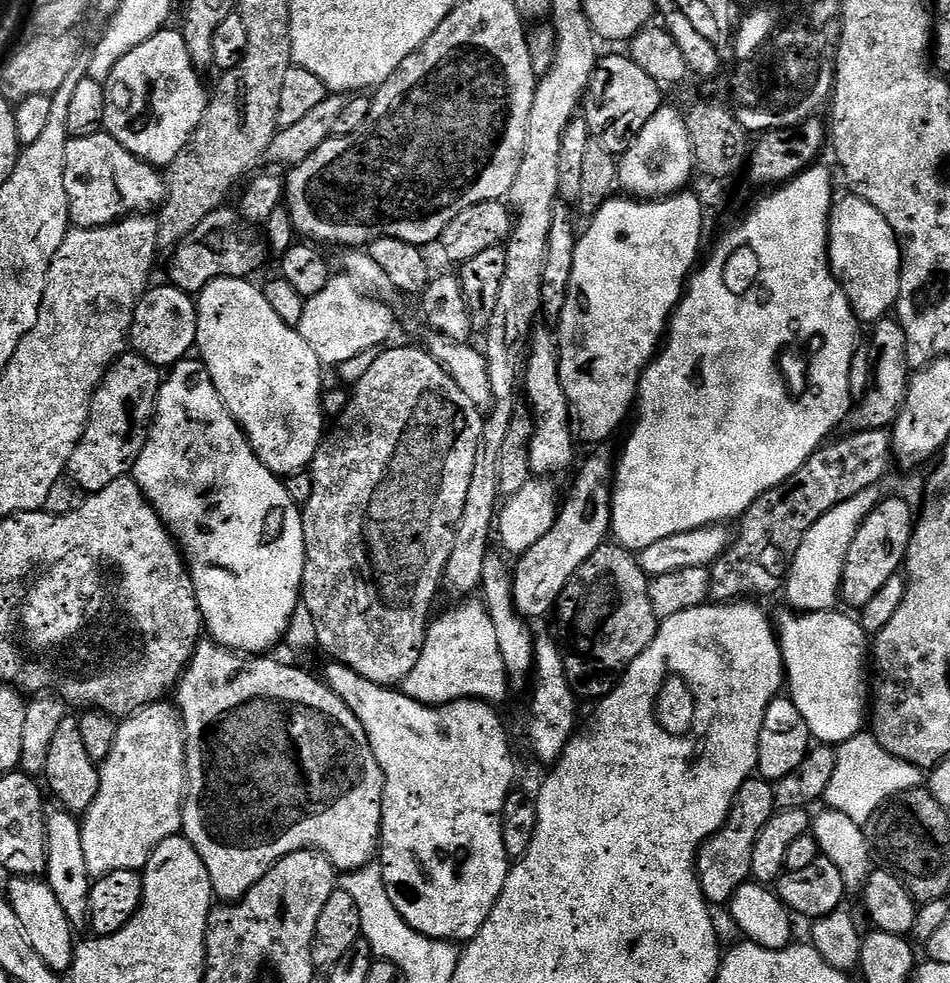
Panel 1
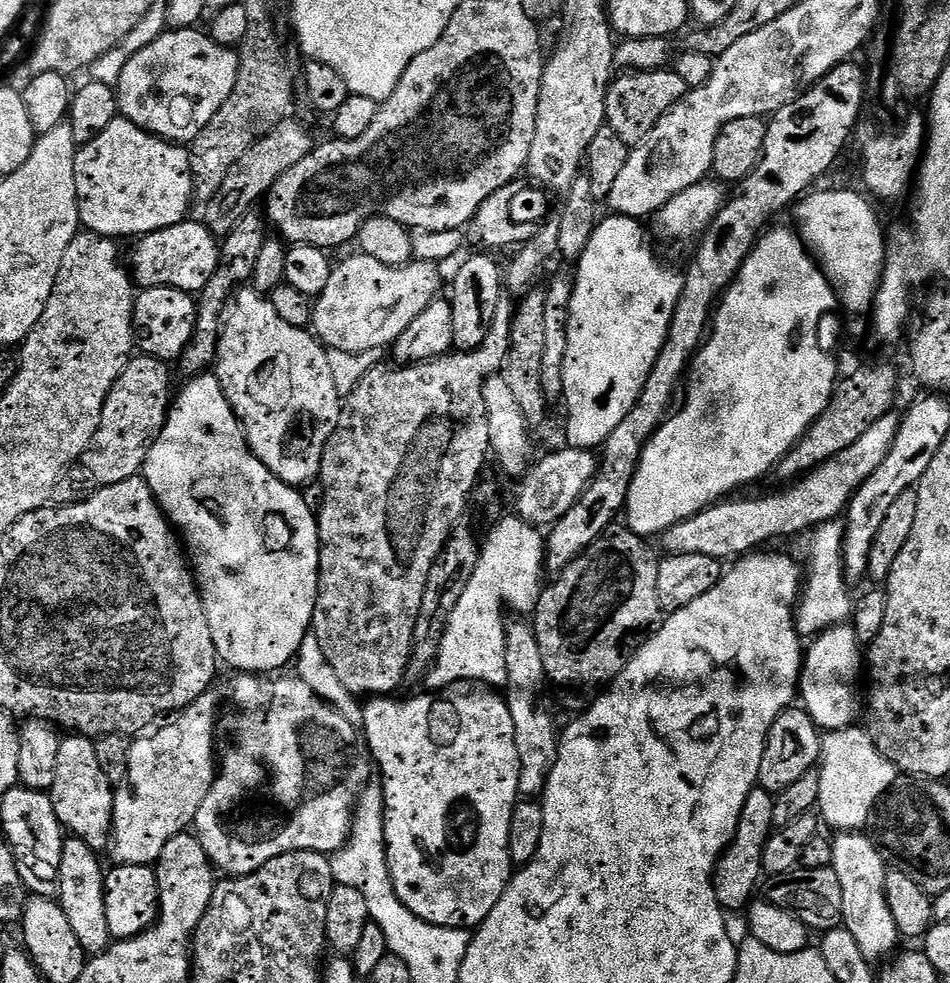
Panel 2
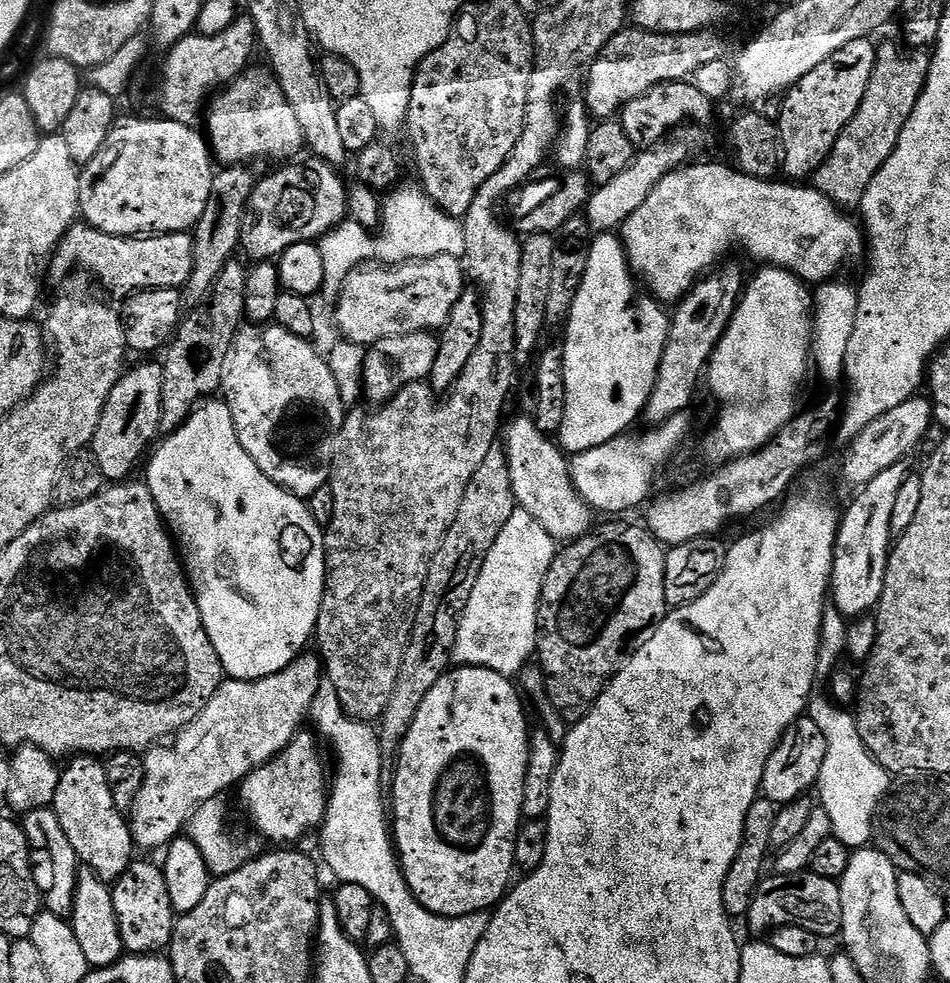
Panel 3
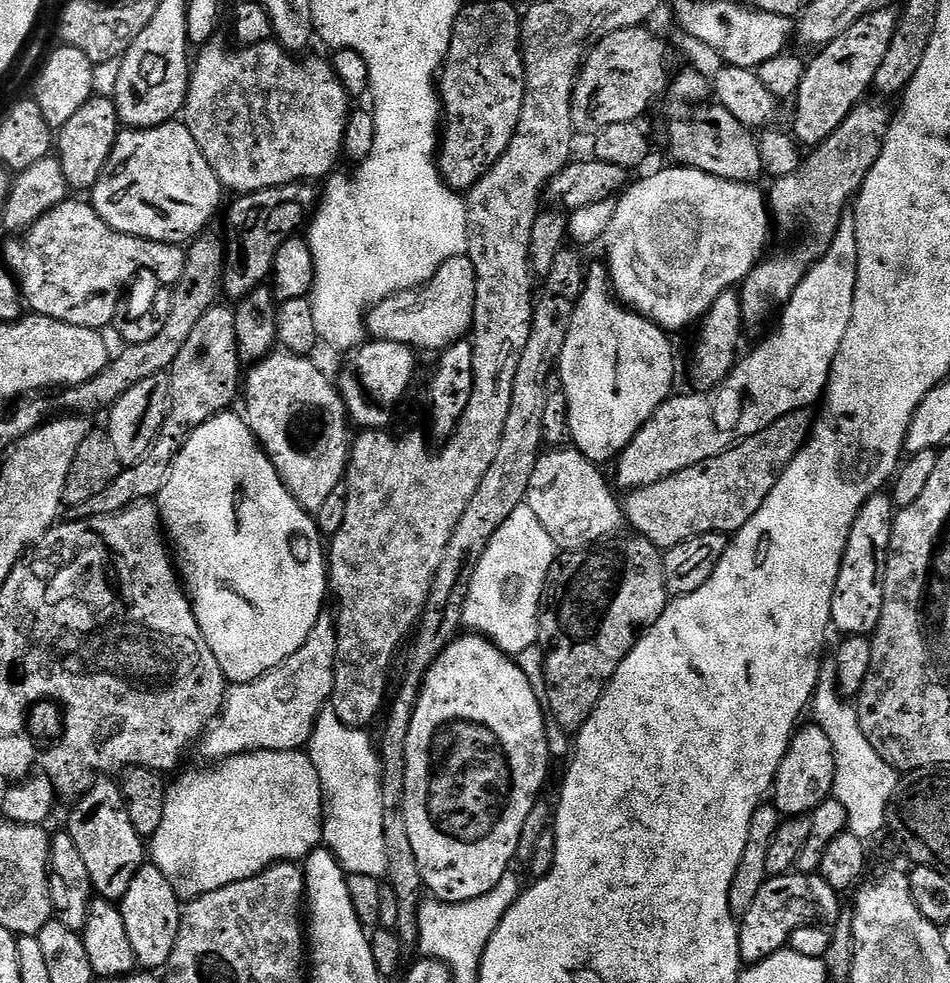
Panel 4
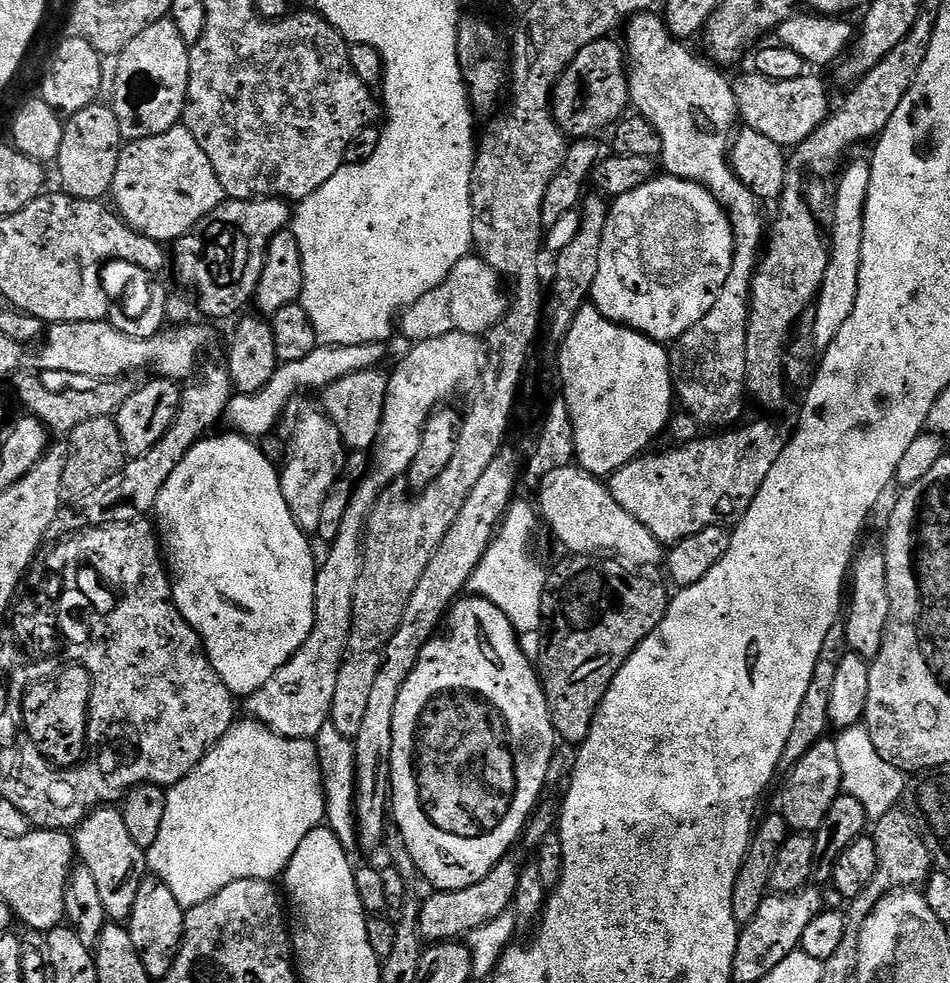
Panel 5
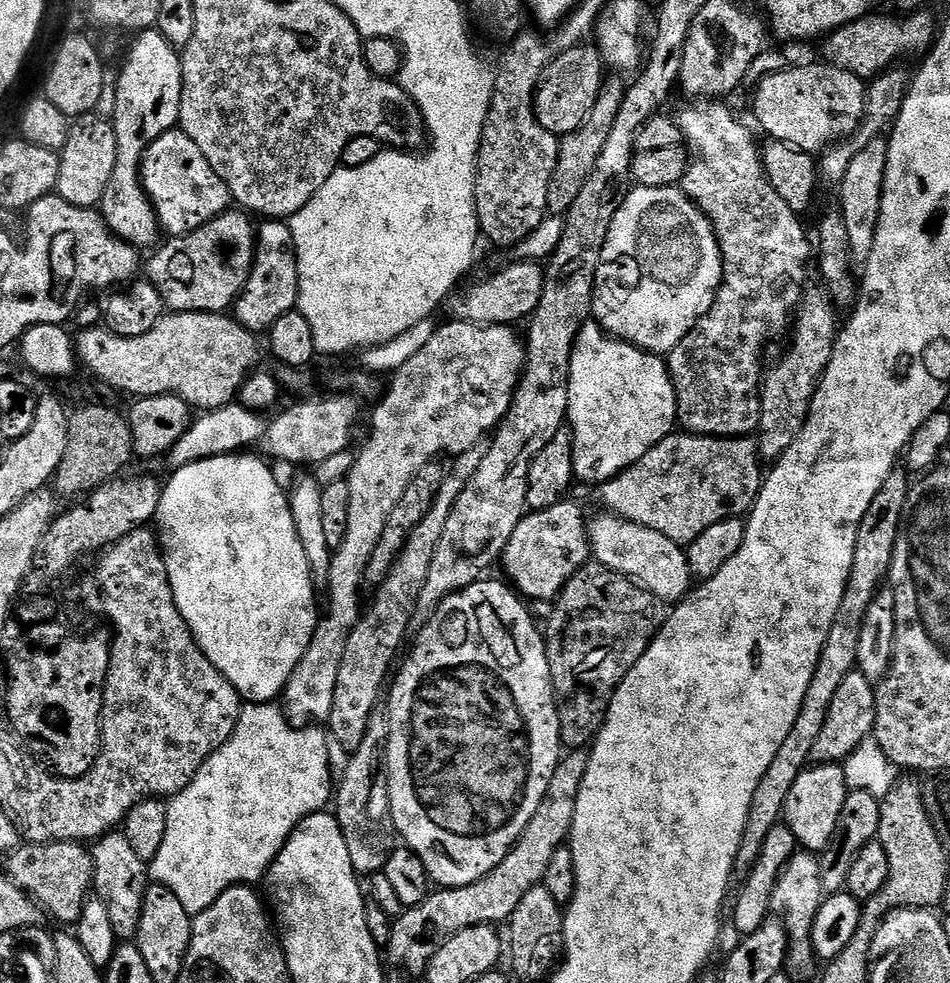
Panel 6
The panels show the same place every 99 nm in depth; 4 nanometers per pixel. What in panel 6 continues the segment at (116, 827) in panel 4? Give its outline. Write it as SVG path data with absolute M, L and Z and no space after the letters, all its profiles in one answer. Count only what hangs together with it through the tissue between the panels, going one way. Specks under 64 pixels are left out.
M113 830L100 837L91 845L92 865L94 866L95 895L106 902L106 911L110 913L110 923L117 941L135 941L138 934L138 922L142 922L142 902L150 883L150 868L134 849L126 842L123 831Z

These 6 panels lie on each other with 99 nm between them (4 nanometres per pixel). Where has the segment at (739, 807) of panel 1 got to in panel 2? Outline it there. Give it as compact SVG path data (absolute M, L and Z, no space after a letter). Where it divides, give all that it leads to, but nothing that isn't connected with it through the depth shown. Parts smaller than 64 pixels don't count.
M758 786L752 791L750 798L746 798L746 806L742 806L742 814L738 818L738 830L716 864L712 875L712 885L714 894L725 913L743 913L748 905L753 903L754 897L757 895L757 893L755 894L756 887L759 886L760 880L762 884L764 876L762 854L766 850L766 842L772 837L774 831L772 823L774 822L775 801L775 795L766 791L765 788Z

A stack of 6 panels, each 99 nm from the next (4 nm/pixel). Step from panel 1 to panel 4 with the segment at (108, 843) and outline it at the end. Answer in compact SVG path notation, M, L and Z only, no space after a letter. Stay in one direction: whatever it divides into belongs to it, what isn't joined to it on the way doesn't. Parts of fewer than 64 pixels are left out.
M321 614L314 630L310 630L310 638L306 638L304 645L286 663L279 664L273 672L267 672L265 676L260 676L256 680L245 684L232 684L224 697L224 707L218 719L202 737L202 748L204 744L204 752L209 756L209 761L219 762L243 752L294 752L303 749L314 734L316 719L325 711L326 705L332 699L339 641L335 619L331 615Z

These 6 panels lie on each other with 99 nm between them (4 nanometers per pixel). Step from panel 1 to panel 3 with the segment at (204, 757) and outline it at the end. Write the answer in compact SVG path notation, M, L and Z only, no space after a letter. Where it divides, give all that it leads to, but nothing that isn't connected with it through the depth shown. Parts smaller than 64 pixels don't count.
M301 730L296 737L286 746L284 752L279 752L269 764L256 768L239 785L240 800L252 819L252 824L268 840L273 840L273 845L288 846L291 840L300 840L308 831L319 829L324 822L324 815L328 809L328 793L330 791L330 776L324 773L324 756L320 753L322 744L311 731Z

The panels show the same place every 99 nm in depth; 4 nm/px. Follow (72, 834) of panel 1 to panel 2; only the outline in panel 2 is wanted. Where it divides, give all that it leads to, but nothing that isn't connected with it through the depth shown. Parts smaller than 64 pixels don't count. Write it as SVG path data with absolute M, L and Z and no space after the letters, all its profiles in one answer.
M75 838L65 839L62 846L62 866L58 877L60 896L58 902L70 921L74 935L82 950L89 956L97 956L105 952L109 944L113 943L110 926L106 922L106 892L104 890L105 865L100 865L101 857L86 842Z

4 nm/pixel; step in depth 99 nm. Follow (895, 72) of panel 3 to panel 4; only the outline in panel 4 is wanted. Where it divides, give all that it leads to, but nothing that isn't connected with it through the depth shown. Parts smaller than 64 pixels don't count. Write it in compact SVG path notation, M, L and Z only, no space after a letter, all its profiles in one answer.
M869 99L857 104L855 110L834 130L830 138L815 145L812 152L803 157L803 162L792 174L774 180L772 196L770 192L770 210L777 225L785 224L792 228L801 216L812 236L821 246L832 243L838 226L846 219L847 210L860 194L860 187L866 182L878 154L888 137L893 113L879 99Z

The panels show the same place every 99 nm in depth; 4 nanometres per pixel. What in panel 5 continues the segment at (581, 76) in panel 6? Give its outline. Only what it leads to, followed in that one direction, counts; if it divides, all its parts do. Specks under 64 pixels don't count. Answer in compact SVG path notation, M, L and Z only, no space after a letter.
M612 38L587 44L578 58L566 66L552 90L552 113L556 125L564 131L565 137L572 140L591 137L599 128L611 129L629 108L626 53Z

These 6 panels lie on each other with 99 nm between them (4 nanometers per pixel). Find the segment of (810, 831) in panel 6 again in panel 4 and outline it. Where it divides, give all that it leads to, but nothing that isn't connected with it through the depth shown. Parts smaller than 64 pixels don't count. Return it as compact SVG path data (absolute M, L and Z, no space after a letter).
M815 722L809 724L809 728L801 727L793 735L792 745L789 746L788 752L782 758L782 762L778 766L776 780L772 783L771 803L776 805L776 809L779 810L781 817L784 818L808 816L818 806L822 806L822 802L826 802L832 796L834 774L836 773L834 746L830 742L830 738L826 738L826 730L822 730L819 724Z

